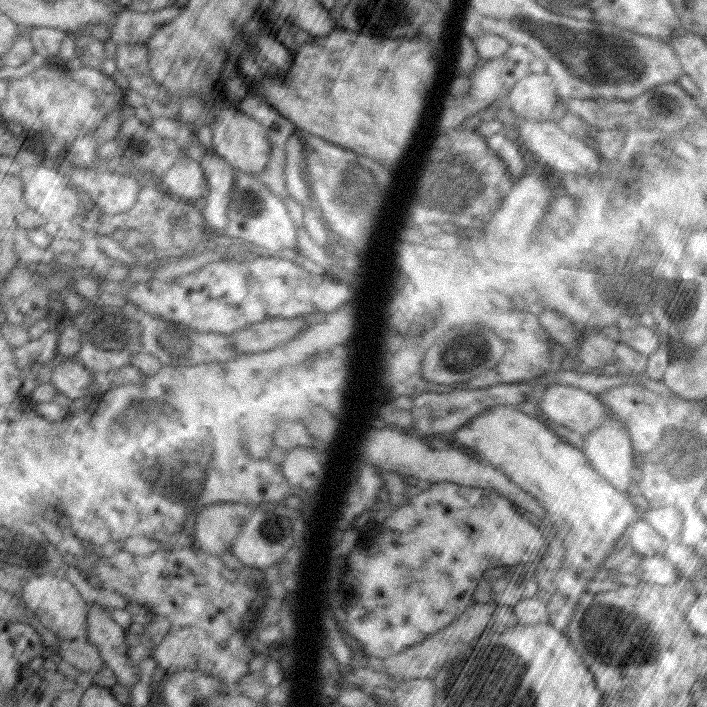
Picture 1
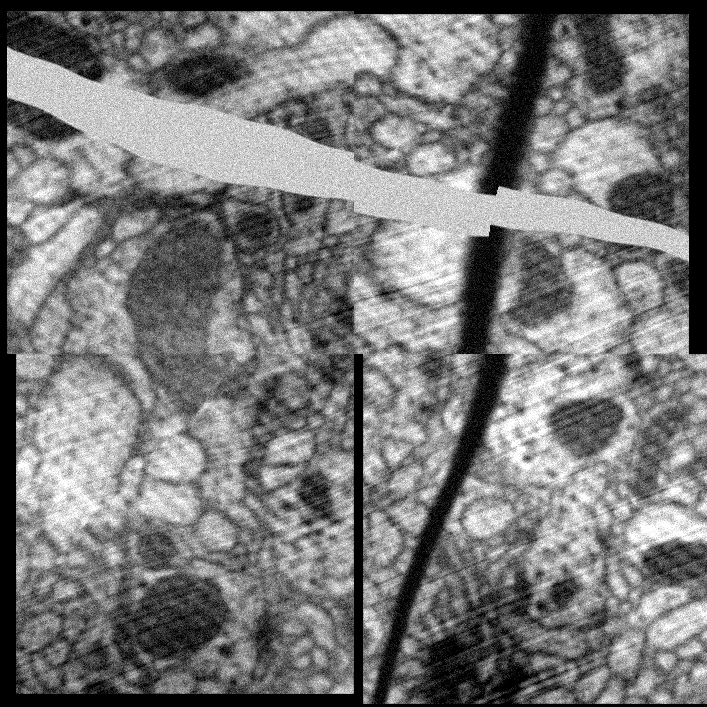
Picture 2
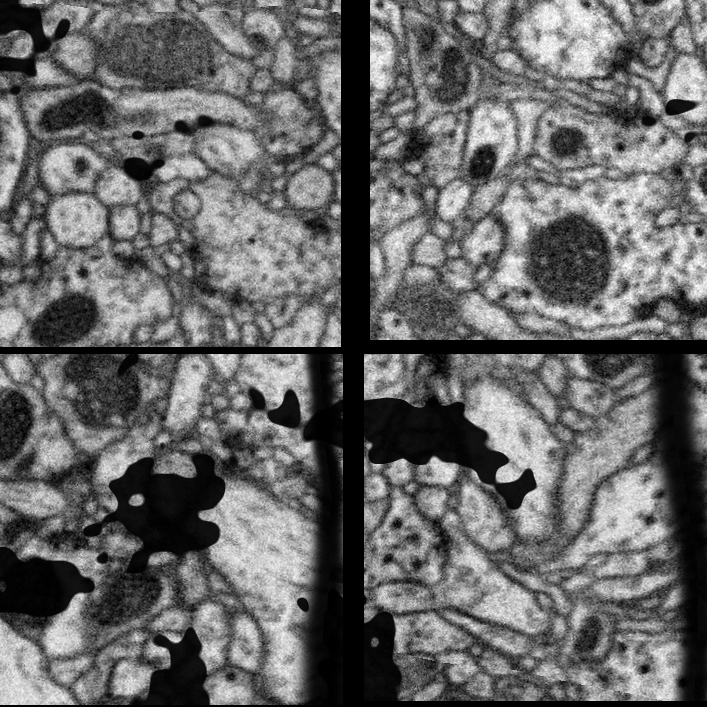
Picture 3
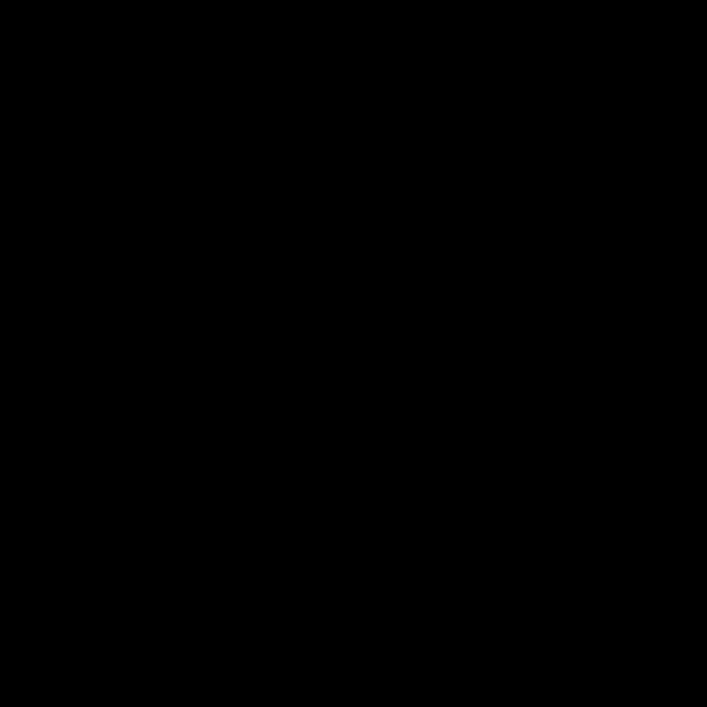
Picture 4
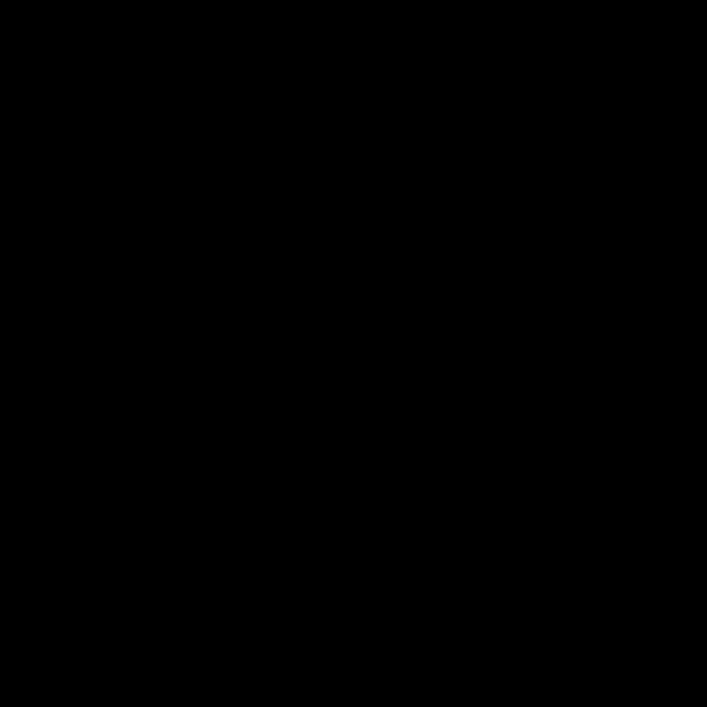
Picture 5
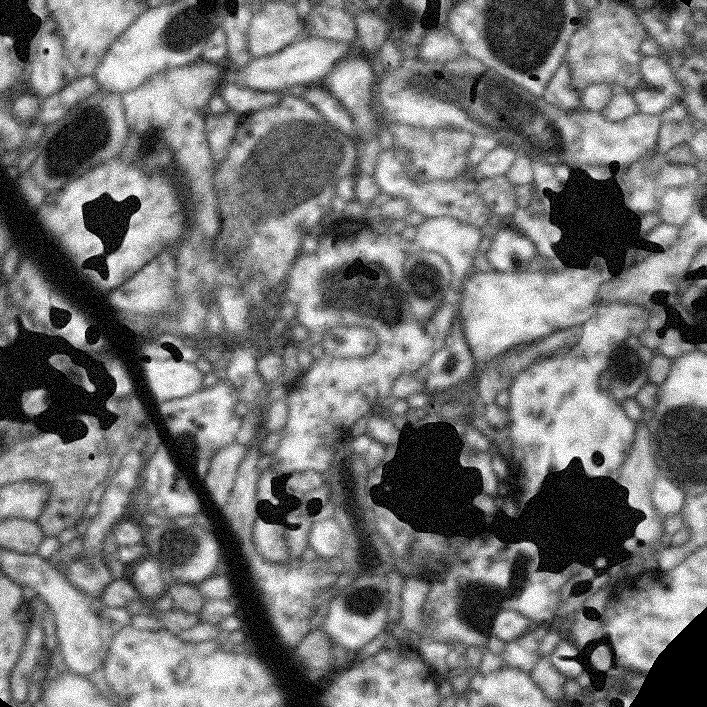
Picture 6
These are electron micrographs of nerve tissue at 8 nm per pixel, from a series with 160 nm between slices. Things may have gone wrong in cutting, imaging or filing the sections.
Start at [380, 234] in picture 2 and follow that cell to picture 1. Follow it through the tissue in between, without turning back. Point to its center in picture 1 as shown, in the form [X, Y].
[591, 514]

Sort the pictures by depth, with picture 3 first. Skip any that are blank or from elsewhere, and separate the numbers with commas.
3, 1, 6, 2

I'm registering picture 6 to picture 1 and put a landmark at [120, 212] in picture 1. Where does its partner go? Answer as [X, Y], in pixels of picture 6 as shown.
[103, 450]

